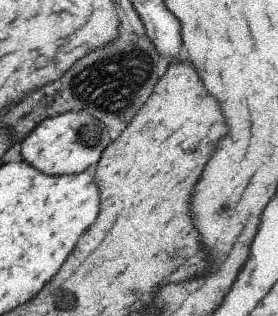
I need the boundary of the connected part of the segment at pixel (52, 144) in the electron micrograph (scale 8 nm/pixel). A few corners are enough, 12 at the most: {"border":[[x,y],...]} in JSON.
{"border":[[70,112],[19,142],[22,160],[58,177],[92,168],[109,144],[102,121]]}

